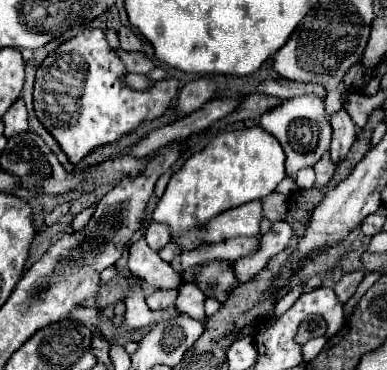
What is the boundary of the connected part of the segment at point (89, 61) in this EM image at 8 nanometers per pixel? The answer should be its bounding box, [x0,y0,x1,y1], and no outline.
[33,27,177,165]

